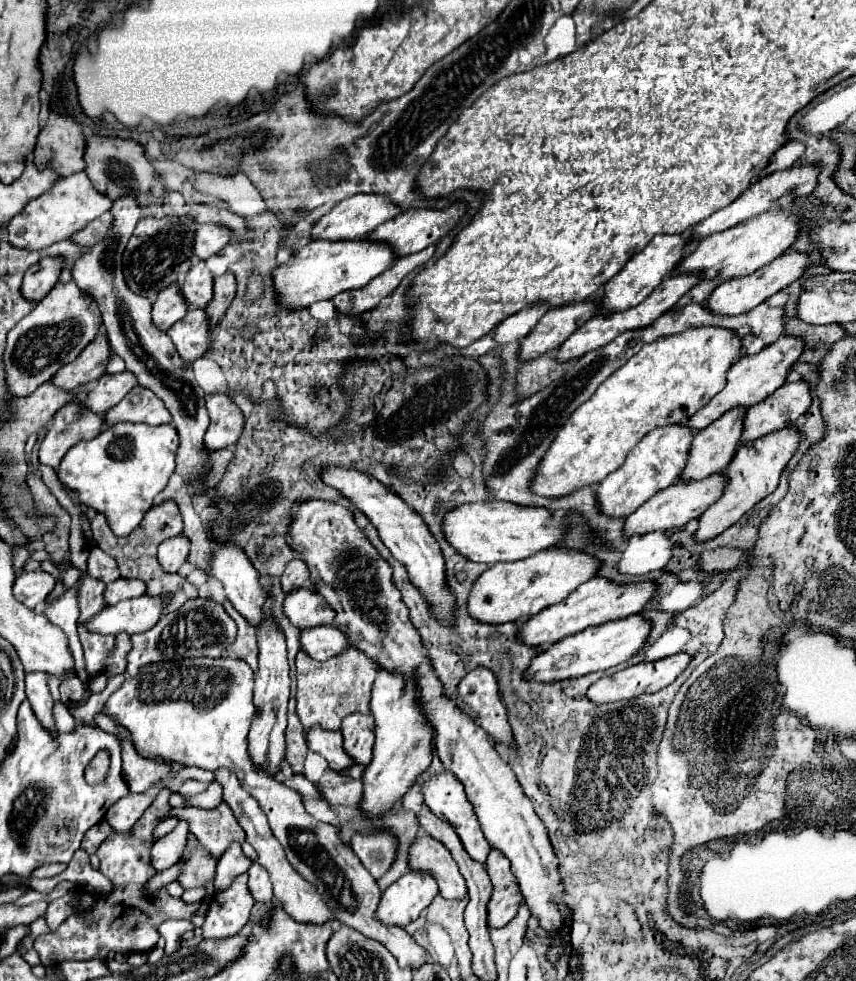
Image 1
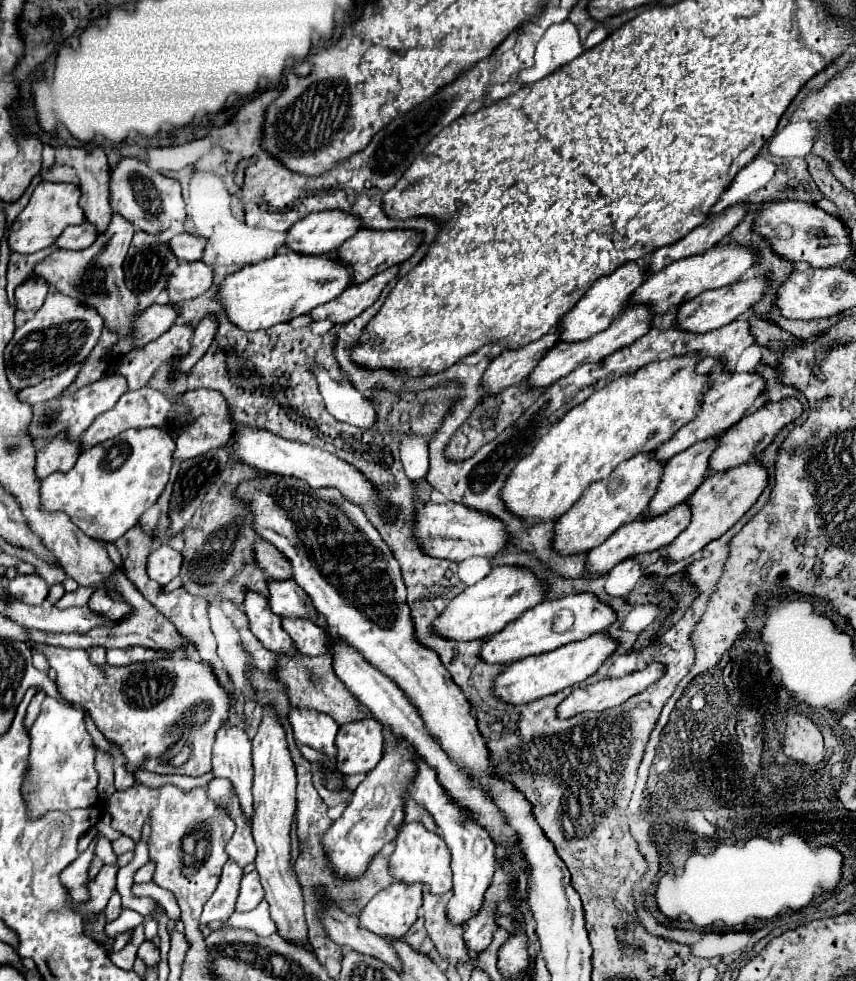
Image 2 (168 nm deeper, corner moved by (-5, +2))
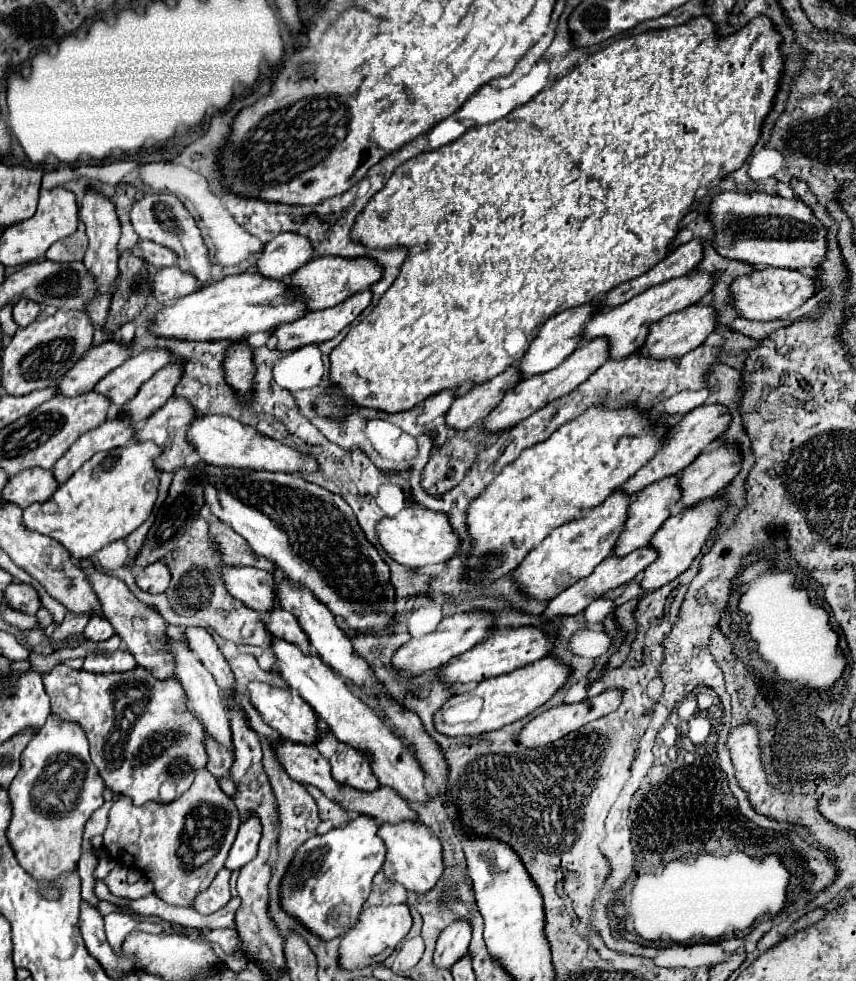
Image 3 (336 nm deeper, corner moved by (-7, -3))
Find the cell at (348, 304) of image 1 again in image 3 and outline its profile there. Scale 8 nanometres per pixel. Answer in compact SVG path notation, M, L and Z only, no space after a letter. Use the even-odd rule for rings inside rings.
M362 291L342 301L336 307L306 313L302 319L294 323L286 323L274 329L274 335L278 337L276 349L280 351L298 349L310 343L324 343L336 337L346 325L350 325L370 305L370 301L372 301L370 291Z

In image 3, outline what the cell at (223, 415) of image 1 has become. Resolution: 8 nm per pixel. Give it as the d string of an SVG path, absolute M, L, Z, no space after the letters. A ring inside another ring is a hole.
M174 395L164 407L154 411L146 425L142 425L134 435L136 441L154 441L164 449L162 457L156 461L160 471L182 469L186 459L194 453L194 447L186 443L186 427L190 427L194 415L194 407L190 407L186 399L178 399Z

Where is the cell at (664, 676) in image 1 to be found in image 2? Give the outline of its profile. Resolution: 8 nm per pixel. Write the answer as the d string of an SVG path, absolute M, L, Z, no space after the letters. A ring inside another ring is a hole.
M648 664L644 670L636 670L624 678L616 680L600 680L584 688L574 688L568 698L564 698L558 708L556 716L560 720L572 718L580 712L602 712L608 708L616 708L624 704L634 694L640 694L652 682L656 682L664 674L662 664Z

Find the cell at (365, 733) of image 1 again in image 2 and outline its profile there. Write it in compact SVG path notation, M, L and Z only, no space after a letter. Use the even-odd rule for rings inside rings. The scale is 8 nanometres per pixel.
M376 720L342 724L336 736L336 770L344 776L366 774L382 760L382 726Z

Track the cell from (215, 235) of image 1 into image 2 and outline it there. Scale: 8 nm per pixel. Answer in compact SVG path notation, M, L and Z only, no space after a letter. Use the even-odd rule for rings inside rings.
M182 232L178 236L172 236L168 240L168 246L178 260L192 262L192 260L200 260L200 254L204 250L204 238L196 238L190 232Z

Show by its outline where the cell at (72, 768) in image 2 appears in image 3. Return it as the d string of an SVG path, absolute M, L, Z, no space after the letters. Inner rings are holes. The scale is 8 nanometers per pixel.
M54 713L48 715L44 727L28 743L22 753L22 767L14 781L10 783L10 801L12 801L12 821L8 825L8 841L16 853L18 863L36 879L54 879L62 871L76 869L80 859L80 843L84 825L90 815L104 805L104 783L94 767L88 753L88 739L78 723L62 723Z

